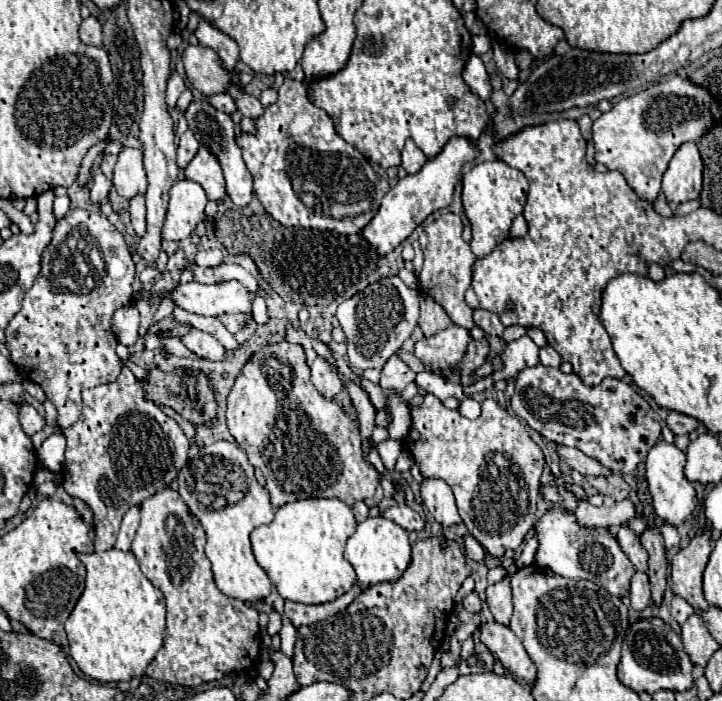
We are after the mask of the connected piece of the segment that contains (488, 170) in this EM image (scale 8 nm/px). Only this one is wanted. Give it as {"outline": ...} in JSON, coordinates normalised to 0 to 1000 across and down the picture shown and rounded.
{"outline":[[[684,228],[659,234],[640,251],[640,262],[640,294],[654,322],[651,354],[659,368],[673,368],[693,345],[704,340],[709,314],[723,305],[731,277],[731,257],[720,243],[706,240],[695,228]]]}

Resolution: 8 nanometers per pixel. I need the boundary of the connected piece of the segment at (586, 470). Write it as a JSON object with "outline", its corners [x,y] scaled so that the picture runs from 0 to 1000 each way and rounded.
{"outline":[[[776,636],[773,639],[773,650],[798,673],[809,676],[809,679],[845,679],[845,670],[839,665],[834,665],[828,656],[812,650],[806,642],[801,639],[787,639],[787,636]]]}

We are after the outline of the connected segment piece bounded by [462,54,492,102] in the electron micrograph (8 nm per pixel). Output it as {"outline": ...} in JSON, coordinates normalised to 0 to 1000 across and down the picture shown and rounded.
{"outline":[[[654,77],[654,80],[648,83],[640,108],[643,108],[643,117],[651,123],[651,128],[654,128],[659,137],[665,137],[670,146],[679,143],[681,123],[679,123],[679,114],[676,114],[676,103],[673,103],[668,86],[665,86],[659,77]]]}

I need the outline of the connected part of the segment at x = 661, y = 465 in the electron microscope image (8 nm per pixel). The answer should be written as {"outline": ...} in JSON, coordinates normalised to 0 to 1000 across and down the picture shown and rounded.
{"outline":[[[914,628],[909,636],[903,636],[903,642],[898,645],[898,653],[895,653],[895,685],[898,685],[900,705],[903,705],[906,730],[917,745],[922,745],[928,750],[945,750],[967,719],[964,699],[947,679],[947,665],[950,665],[950,648],[942,645],[934,633],[920,631],[920,628]]]}

